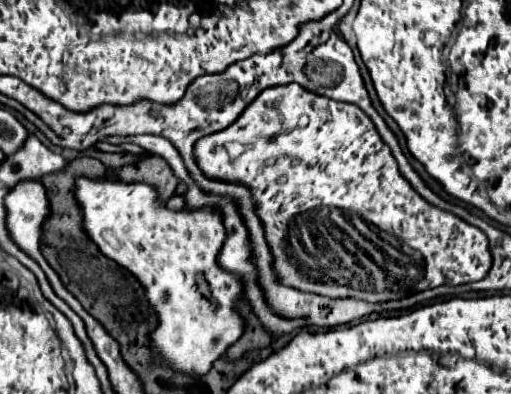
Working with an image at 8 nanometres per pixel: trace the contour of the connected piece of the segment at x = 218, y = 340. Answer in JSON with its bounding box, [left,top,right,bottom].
[76,177,244,375]

